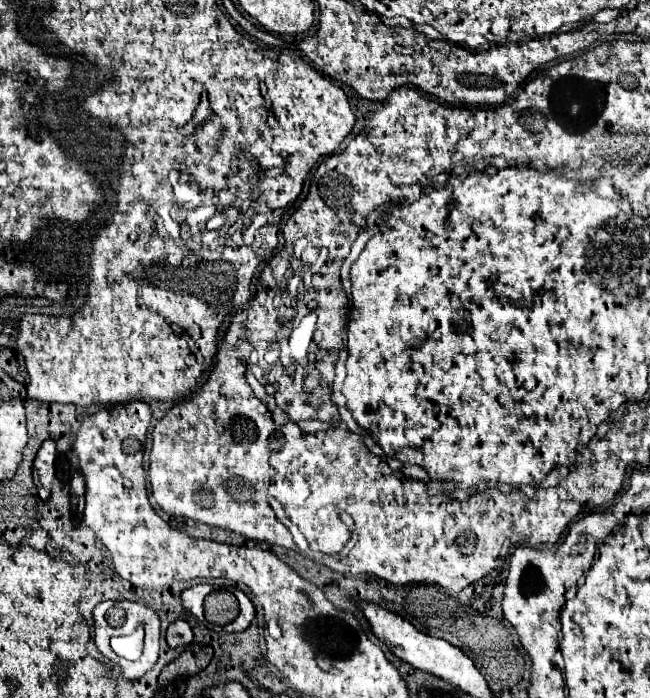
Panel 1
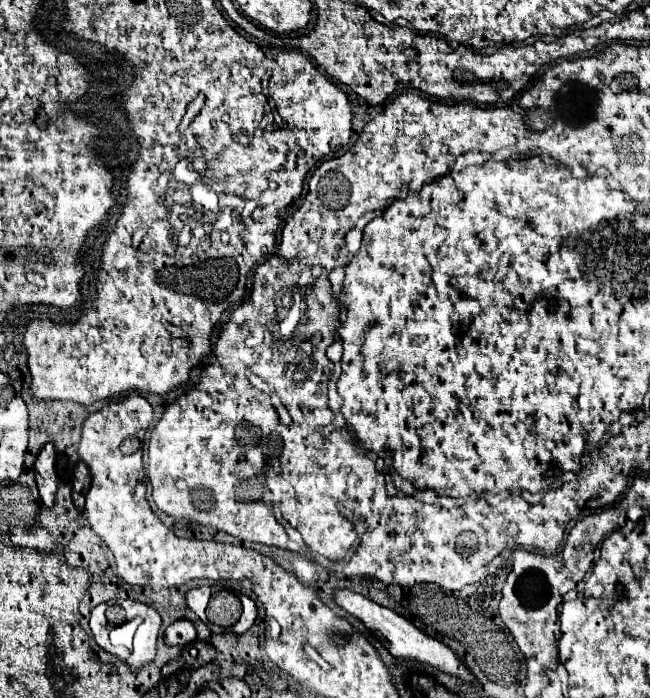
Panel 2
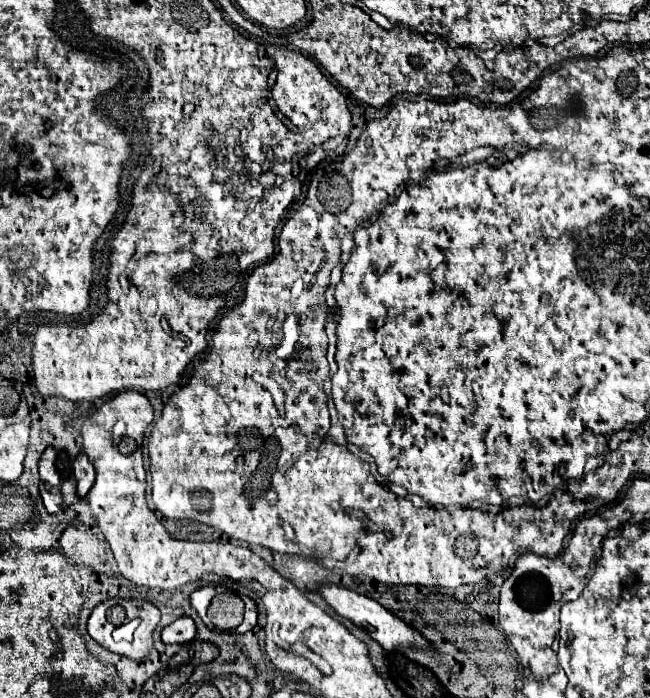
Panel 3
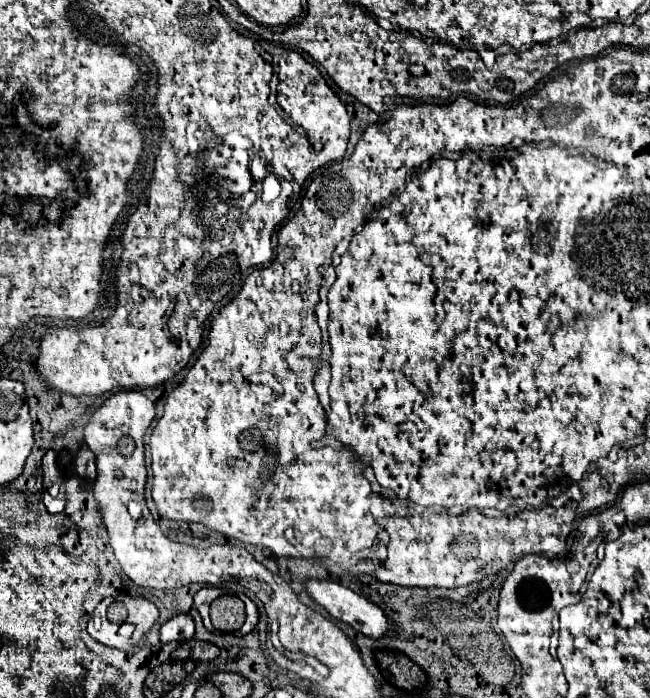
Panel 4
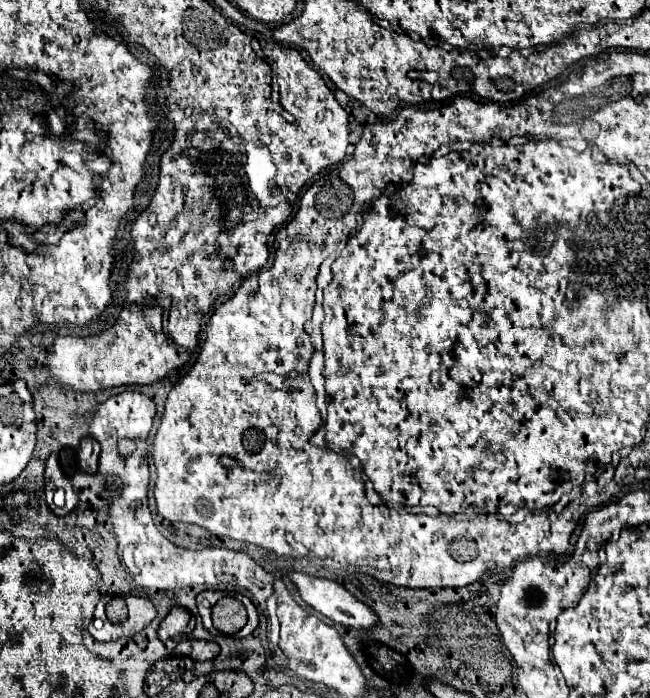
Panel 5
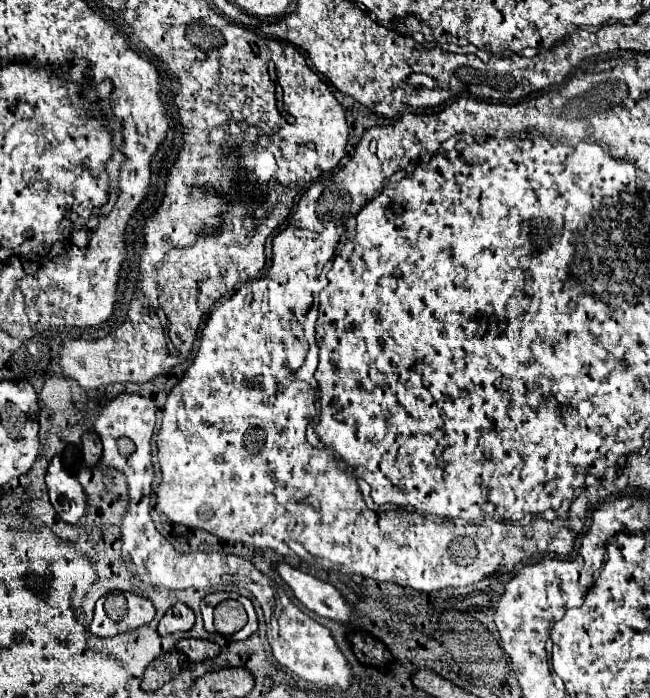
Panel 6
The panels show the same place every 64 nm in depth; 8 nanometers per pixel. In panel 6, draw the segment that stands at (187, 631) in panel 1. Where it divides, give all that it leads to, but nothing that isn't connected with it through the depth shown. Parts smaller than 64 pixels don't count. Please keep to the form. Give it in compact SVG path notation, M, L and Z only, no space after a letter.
M174 604L158 624L158 634L168 636L180 630L190 630L194 626L194 612L186 604Z

